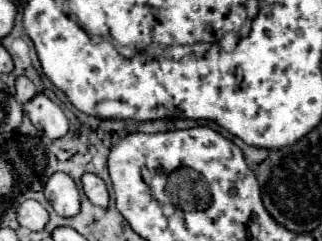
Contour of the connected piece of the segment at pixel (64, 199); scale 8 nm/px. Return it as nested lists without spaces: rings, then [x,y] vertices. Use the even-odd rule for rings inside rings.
[[[55,172],[45,184],[45,198],[59,216],[75,216],[79,212],[79,190],[69,174]]]

